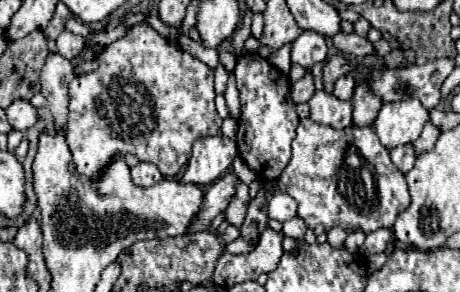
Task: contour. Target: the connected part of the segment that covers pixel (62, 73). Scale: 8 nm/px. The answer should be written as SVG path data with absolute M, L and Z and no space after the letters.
M50 54L42 70L42 94L48 100L48 108L54 116L56 130L66 130L68 122L68 84L76 78L72 64L60 54Z

